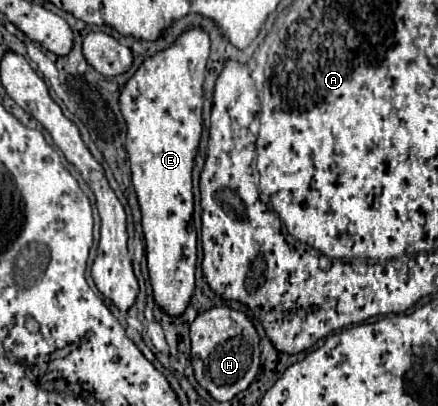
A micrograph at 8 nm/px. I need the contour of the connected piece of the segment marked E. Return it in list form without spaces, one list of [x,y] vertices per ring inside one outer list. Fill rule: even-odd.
[[[190,29],[182,33],[176,45],[166,51],[148,57],[134,77],[120,91],[120,111],[126,119],[126,151],[132,169],[132,185],[142,209],[142,229],[146,239],[146,259],[150,271],[150,283],[156,303],[172,317],[186,311],[194,293],[194,269],[196,269],[196,235],[188,231],[194,211],[192,193],[192,169],[202,141],[202,81],[206,61],[210,53],[210,39],[202,29]]]

